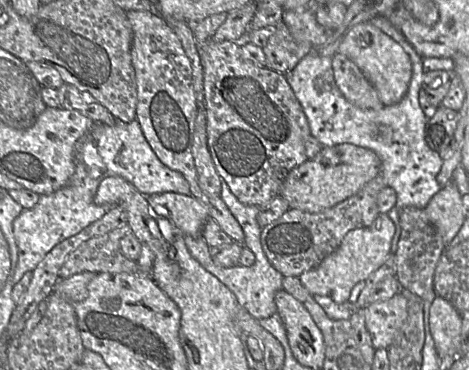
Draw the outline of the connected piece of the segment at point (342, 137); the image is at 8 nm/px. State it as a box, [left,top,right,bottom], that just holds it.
[284,16,443,210]

